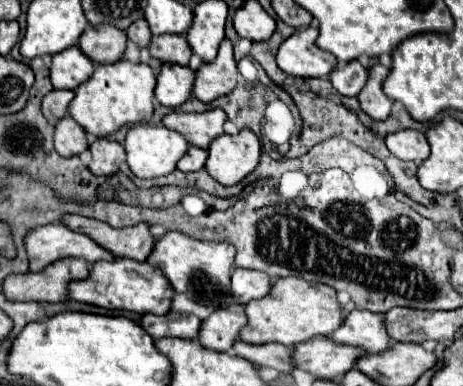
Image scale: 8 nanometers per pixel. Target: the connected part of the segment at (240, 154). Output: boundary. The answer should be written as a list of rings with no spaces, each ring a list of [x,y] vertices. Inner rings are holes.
[[[242,130],[238,136],[218,136],[208,148],[206,170],[222,186],[242,182],[260,164],[262,146],[252,130]]]

